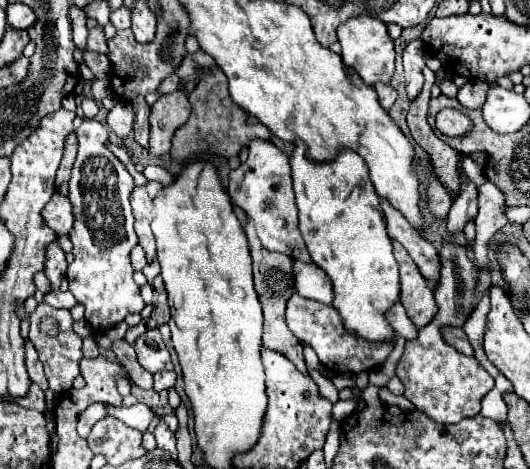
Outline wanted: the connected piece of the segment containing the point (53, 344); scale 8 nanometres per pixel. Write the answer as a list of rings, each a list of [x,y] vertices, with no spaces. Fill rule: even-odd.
[[[39,304],[31,316],[29,316],[29,324],[31,324],[31,332],[29,332],[29,340],[33,342],[37,354],[39,354],[39,360],[45,364],[45,376],[49,380],[49,388],[53,390],[55,394],[61,394],[69,390],[73,385],[75,376],[79,374],[79,360],[83,358],[81,354],[81,336],[77,332],[73,332],[73,318],[71,318],[71,312],[69,310],[59,310],[59,308],[51,308],[47,304]],[[49,314],[53,318],[57,318],[57,322],[61,324],[61,334],[57,338],[51,338],[51,336],[45,336],[43,332],[39,332],[39,320]]]

